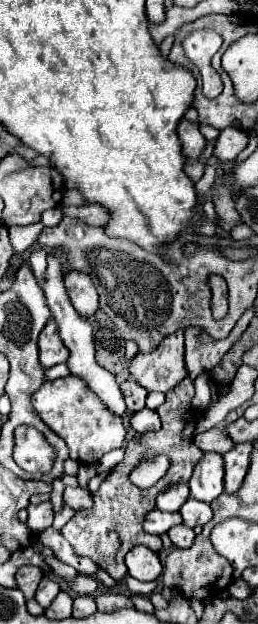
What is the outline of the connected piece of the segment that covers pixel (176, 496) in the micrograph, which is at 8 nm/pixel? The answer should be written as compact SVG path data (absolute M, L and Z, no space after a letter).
M173 484L157 496L157 508L165 510L165 512L175 512L185 504L187 498L189 498L189 486L187 484Z

